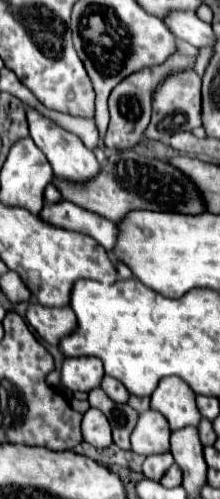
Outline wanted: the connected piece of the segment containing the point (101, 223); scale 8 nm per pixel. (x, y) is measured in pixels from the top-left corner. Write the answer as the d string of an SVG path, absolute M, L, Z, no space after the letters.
M59 201L55 205L45 205L39 213L43 221L51 221L51 225L59 225L63 229L73 229L79 233L91 235L99 245L107 249L107 253L113 253L119 237L119 225L113 221L107 221L105 217L83 209L81 205L75 205L71 201Z

